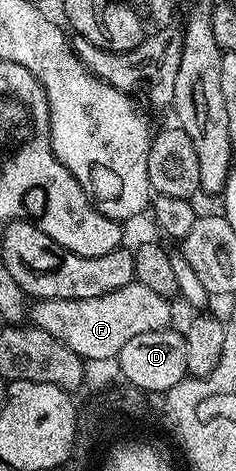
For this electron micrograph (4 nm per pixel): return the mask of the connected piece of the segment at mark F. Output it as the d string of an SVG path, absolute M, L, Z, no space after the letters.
M135 280L116 292L88 300L44 298L35 301L29 307L28 316L33 325L56 336L56 340L72 348L72 352L76 352L79 358L104 360L118 357L120 348L124 348L132 336L167 329L171 325L170 305L167 299L152 292L152 288L144 288Z

